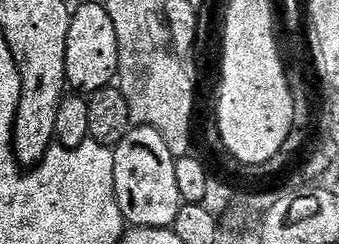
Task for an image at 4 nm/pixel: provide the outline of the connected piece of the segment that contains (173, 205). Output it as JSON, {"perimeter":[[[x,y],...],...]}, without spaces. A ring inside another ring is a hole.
{"perimeter":[[[133,127],[114,148],[114,190],[125,221],[137,228],[171,228],[178,218],[181,198],[175,177],[177,157],[153,128]]]}

